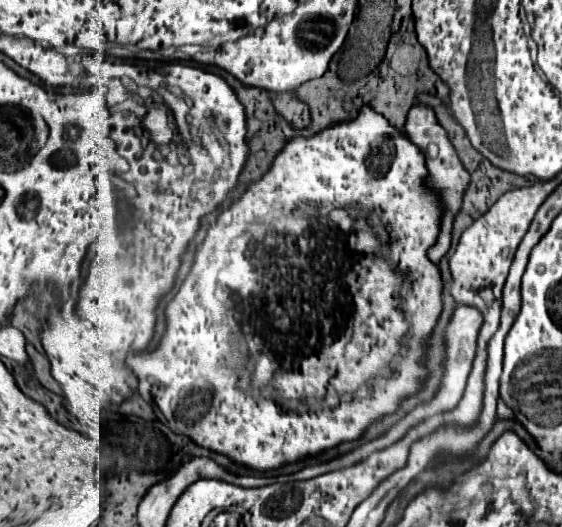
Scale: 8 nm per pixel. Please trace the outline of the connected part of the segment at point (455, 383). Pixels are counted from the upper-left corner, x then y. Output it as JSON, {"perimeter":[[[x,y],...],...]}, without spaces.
{"perimeter":[[[458,306],[454,316],[452,316],[452,322],[448,324],[448,330],[446,330],[446,374],[444,374],[444,382],[442,382],[442,388],[440,392],[436,394],[434,400],[426,402],[426,404],[420,404],[412,414],[408,414],[404,420],[400,420],[388,434],[384,434],[382,438],[378,440],[372,440],[360,448],[356,448],[354,452],[348,452],[328,464],[314,464],[314,466],[306,466],[304,470],[300,470],[296,474],[296,480],[308,480],[308,478],[314,478],[314,476],[320,476],[320,474],[326,474],[326,472],[334,472],[338,468],[346,468],[350,464],[358,464],[362,460],[366,460],[366,456],[370,456],[372,452],[378,452],[382,448],[388,448],[390,444],[396,444],[398,440],[402,440],[410,428],[418,426],[420,422],[424,422],[426,418],[430,416],[436,416],[436,414],[442,414],[442,412],[450,412],[458,406],[462,394],[464,394],[464,388],[466,388],[466,380],[468,380],[468,374],[470,374],[470,368],[472,368],[472,360],[474,360],[474,354],[476,354],[476,338],[478,338],[478,328],[482,328],[482,312],[478,312],[478,308],[470,308],[470,306]]]}

